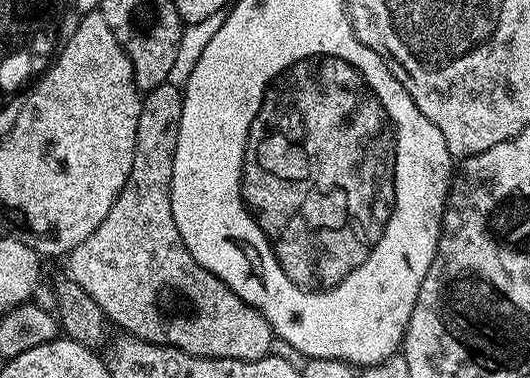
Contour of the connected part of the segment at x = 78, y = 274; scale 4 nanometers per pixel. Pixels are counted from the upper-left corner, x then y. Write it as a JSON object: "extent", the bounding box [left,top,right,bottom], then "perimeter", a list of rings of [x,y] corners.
{"extent":[66,80,273,360],"perimeter":[[[170,80],[142,95],[133,168],[129,168],[129,176],[113,208],[109,208],[109,216],[105,216],[95,231],[85,236],[85,240],[81,240],[81,244],[66,255],[66,273],[74,282],[81,284],[93,300],[97,300],[97,308],[101,308],[108,323],[115,325],[116,322],[124,334],[132,334],[157,346],[172,346],[198,358],[261,360],[273,350],[271,325],[259,310],[244,304],[222,280],[213,276],[213,272],[197,264],[183,242],[177,220],[173,220],[171,181],[182,111],[183,90]]]}

